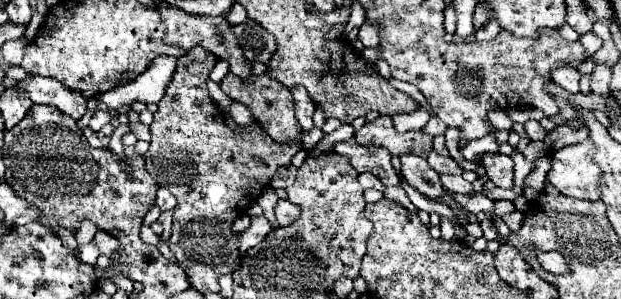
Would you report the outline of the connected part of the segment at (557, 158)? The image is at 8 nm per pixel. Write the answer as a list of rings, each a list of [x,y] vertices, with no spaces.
[[[583,140],[573,146],[565,146],[551,154],[551,170],[547,180],[565,196],[595,200],[599,198],[599,182],[603,178],[599,166],[591,162],[595,146],[591,140]]]

